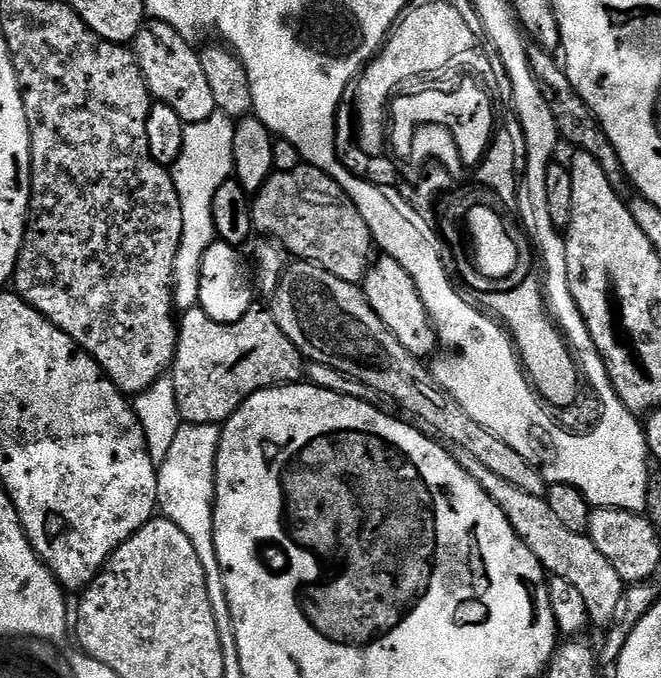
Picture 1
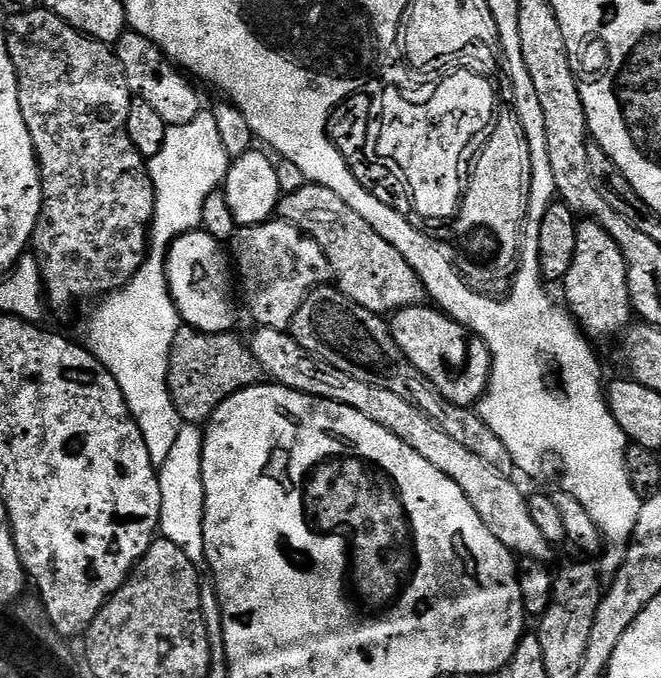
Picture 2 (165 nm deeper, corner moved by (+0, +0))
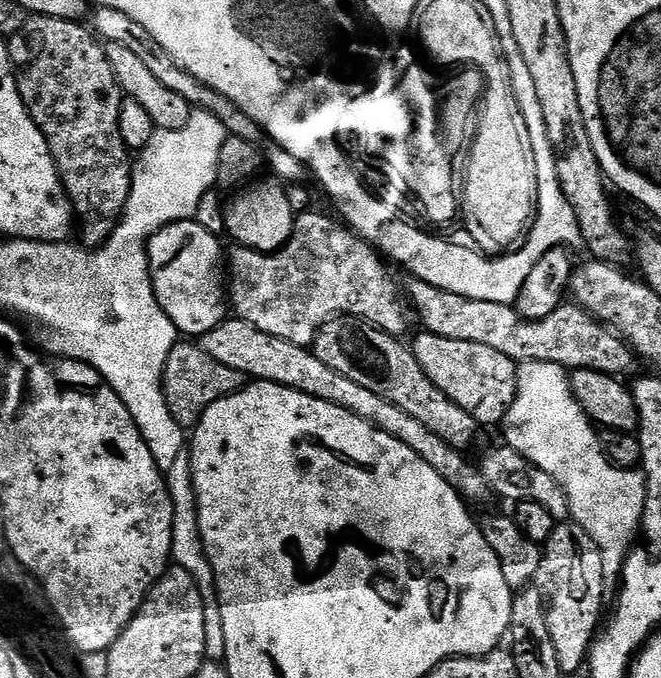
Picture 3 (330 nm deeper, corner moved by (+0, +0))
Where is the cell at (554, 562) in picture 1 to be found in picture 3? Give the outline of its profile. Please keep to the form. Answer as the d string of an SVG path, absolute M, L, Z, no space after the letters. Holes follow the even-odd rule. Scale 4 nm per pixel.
M226 318L214 330L210 330L205 336L199 337L200 349L216 362L222 362L222 366L230 366L230 370L238 370L246 378L253 381L265 380L281 384L287 388L298 390L302 394L310 394L322 402L330 402L358 418L362 418L368 424L372 424L378 430L398 438L418 458L422 458L450 487L455 488L465 501L484 500L490 496L490 489L486 478L482 478L479 467L467 460L465 453L459 448L451 448L445 440L440 440L434 430L422 426L418 418L410 418L406 410L386 402L386 398L378 398L366 386L358 386L350 378L338 374L338 370L330 370L326 362L316 357L315 351L298 346L294 342L286 342L282 338L274 338L270 334L262 334L254 326L250 326L245 320L239 318Z

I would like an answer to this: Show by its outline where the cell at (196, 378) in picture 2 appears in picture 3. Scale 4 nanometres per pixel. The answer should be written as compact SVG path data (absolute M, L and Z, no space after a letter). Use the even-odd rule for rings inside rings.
M178 342L168 355L163 380L165 401L169 404L170 414L185 430L195 429L211 404L240 391L245 384L246 377L241 372L230 370L230 366L222 366L222 362L210 358L210 354L200 349L199 343Z

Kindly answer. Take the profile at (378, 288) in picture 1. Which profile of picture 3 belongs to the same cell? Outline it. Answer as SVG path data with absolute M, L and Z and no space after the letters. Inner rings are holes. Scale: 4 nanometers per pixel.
M426 331L419 335L410 347L426 378L430 378L450 402L474 414L482 426L499 425L516 397L517 361L498 354L498 350L490 350L490 346L478 346L478 342L458 342L458 338L442 338Z

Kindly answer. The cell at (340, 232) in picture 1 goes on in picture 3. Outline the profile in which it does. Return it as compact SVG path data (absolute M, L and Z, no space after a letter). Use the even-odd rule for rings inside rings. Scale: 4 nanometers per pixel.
M412 278L409 279L409 284L407 288L406 284L406 300L410 305L411 311L421 320L424 325L422 325L423 331L433 332L438 334L442 338L458 338L458 342L478 342L478 346L490 346L490 350L498 350L498 354L506 354L506 358L515 360L520 364L529 364L530 362L554 362L555 364L560 364L562 367L569 370L575 370L578 368L589 368L595 372L604 372L608 376L615 376L617 378L624 378L624 375L631 370L635 364L638 364L637 357L634 355L631 347L613 329L609 328L606 324L601 324L595 316L591 316L585 308L581 308L579 304L575 302L565 302L561 304L558 310L554 310L554 314L550 314L546 318L541 320L523 320L518 313L516 313L515 307L510 304L499 304L498 302L486 302L485 300L475 300L474 298L462 298L458 294L450 294L449 292L443 292L438 290L434 286L430 286L430 282L422 282L421 280Z

